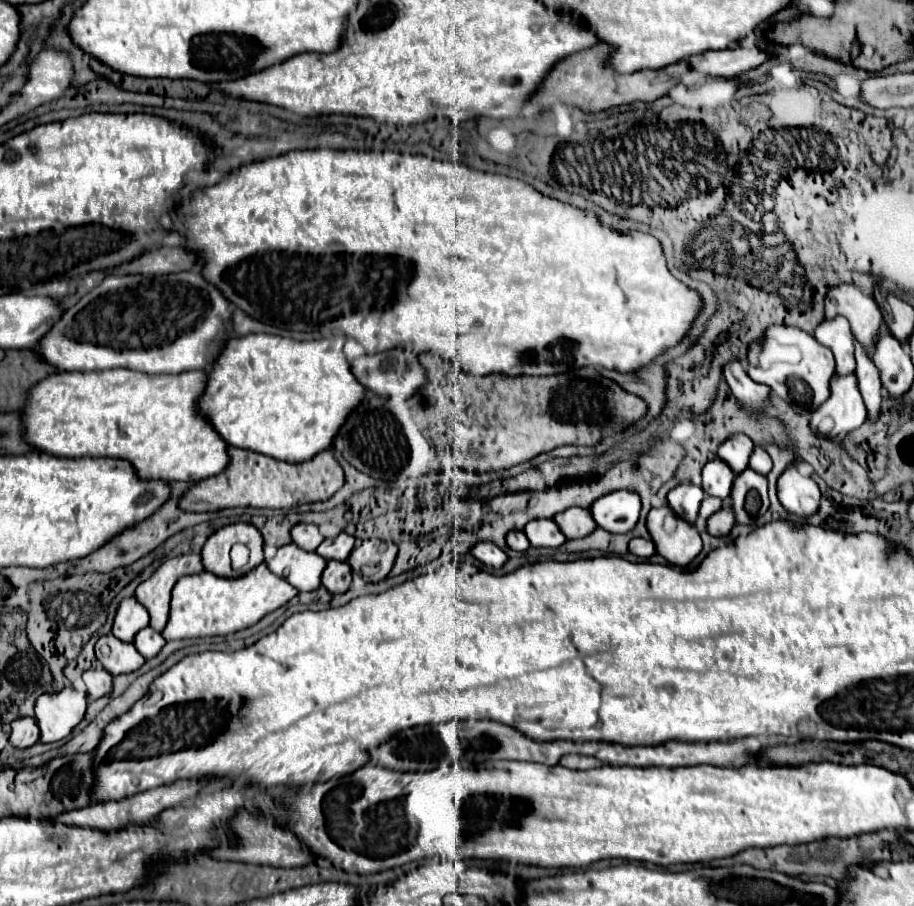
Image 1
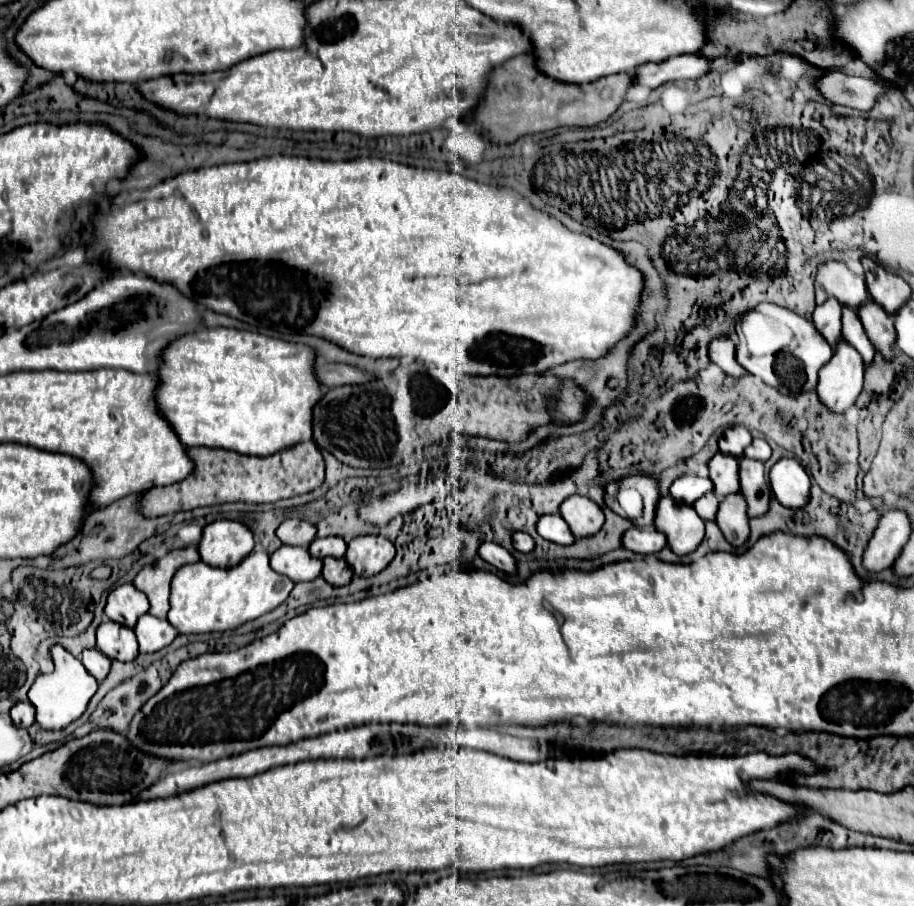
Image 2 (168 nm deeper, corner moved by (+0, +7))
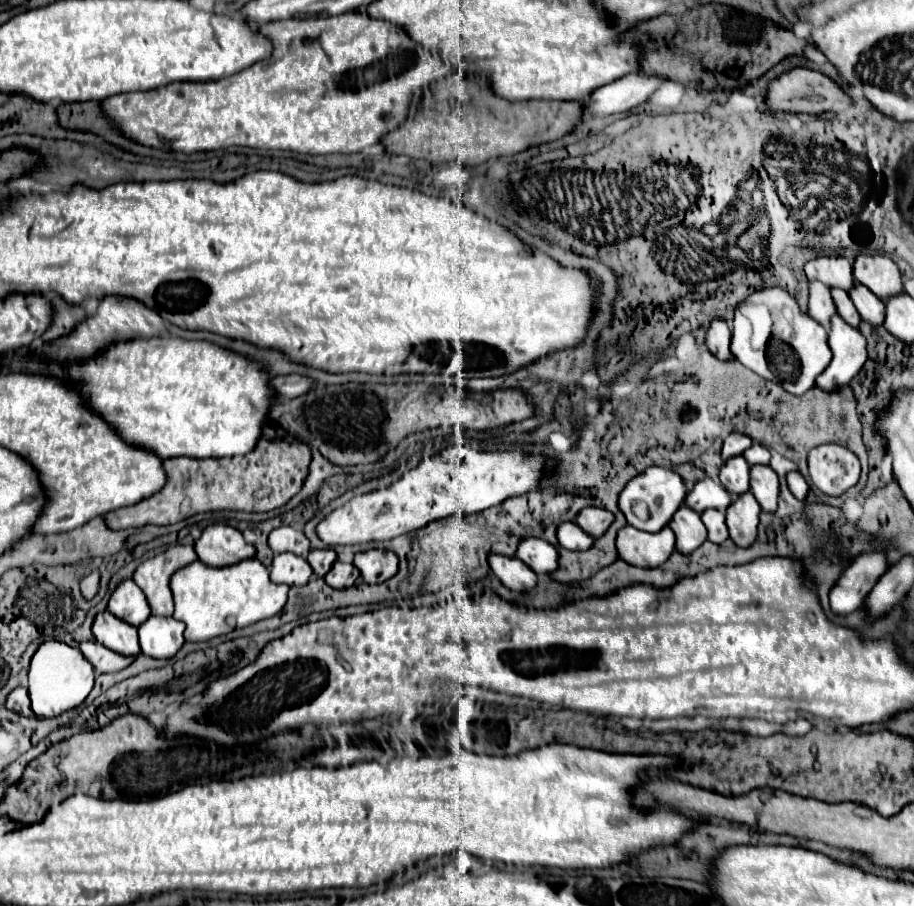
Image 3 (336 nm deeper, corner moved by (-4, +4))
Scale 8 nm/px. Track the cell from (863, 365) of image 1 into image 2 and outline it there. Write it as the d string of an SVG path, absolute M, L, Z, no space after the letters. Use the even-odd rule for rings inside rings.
M842 308L842 336L846 336L846 340L862 354L864 364L870 364L874 358L874 346L870 344L858 316L856 310L852 308Z

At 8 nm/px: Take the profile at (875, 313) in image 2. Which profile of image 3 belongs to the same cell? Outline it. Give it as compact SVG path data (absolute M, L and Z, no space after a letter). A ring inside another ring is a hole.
M858 283L858 287L854 291L850 291L850 297L852 297L862 321L870 323L872 327L880 327L884 323L884 313L886 313L884 301L878 299L870 289L866 289L864 285Z

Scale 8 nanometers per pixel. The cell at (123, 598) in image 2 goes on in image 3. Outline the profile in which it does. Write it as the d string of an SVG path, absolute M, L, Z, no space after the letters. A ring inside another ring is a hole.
M132 579L122 581L112 593L108 611L134 627L140 627L150 617L150 605Z

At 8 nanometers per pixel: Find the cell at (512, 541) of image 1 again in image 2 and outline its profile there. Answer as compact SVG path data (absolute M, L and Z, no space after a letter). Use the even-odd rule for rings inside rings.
M516 532L516 534L512 536L512 540L514 540L514 548L516 548L518 552L528 554L528 552L534 550L534 540L532 540L532 536L526 534L526 532Z

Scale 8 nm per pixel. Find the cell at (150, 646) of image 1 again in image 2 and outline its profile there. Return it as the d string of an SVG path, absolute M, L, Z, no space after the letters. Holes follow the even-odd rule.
M149 613L140 616L136 628L134 628L140 644L140 652L158 652L166 646L170 646L178 634L174 626L167 619L158 619Z

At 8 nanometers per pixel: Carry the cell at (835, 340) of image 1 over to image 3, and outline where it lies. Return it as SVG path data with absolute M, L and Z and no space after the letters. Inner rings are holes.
M810 283L810 303L808 315L818 321L826 331L830 329L830 321L836 315L836 305L830 295L830 289L824 283Z

